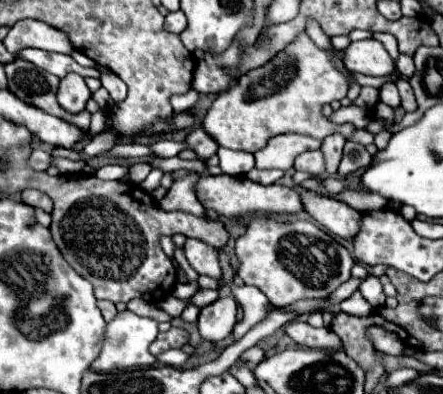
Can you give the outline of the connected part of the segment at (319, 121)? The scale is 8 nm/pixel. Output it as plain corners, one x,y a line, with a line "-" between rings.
302,33
296,37
296,41
288,43
284,51
276,53
276,57
266,65
242,75
236,87
220,93
208,109
202,121
202,129
212,139
216,139
220,147
242,149
248,153
262,149
270,137
282,133
298,133
314,139
324,139
326,135
340,131
346,139
350,139
356,131
354,125
330,123
320,113
320,107
324,103
344,99
346,91
348,81
332,65
328,53
318,49
312,39

